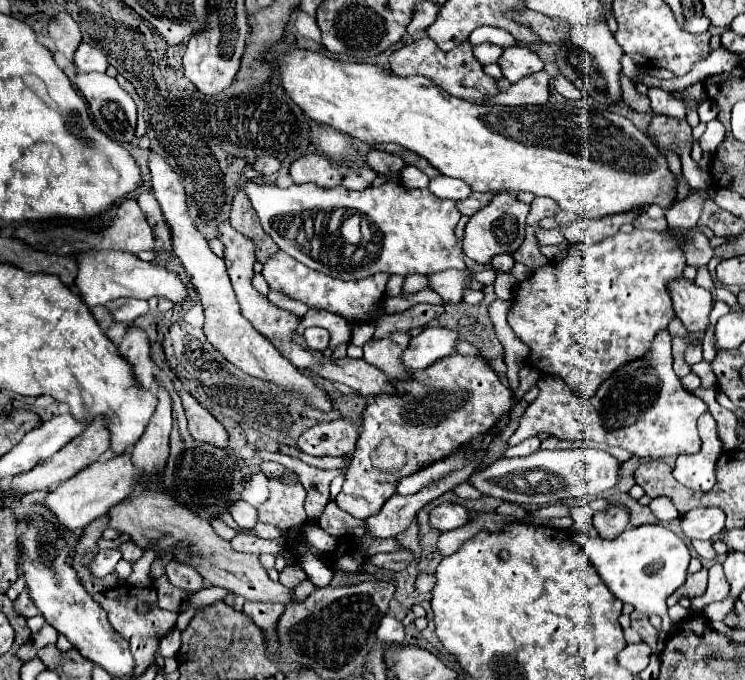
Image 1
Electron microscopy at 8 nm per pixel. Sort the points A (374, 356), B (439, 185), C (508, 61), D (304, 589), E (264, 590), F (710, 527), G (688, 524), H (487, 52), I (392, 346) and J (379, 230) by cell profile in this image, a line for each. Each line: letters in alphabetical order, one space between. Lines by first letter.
A I
B
C
D
E
F G
H
J

